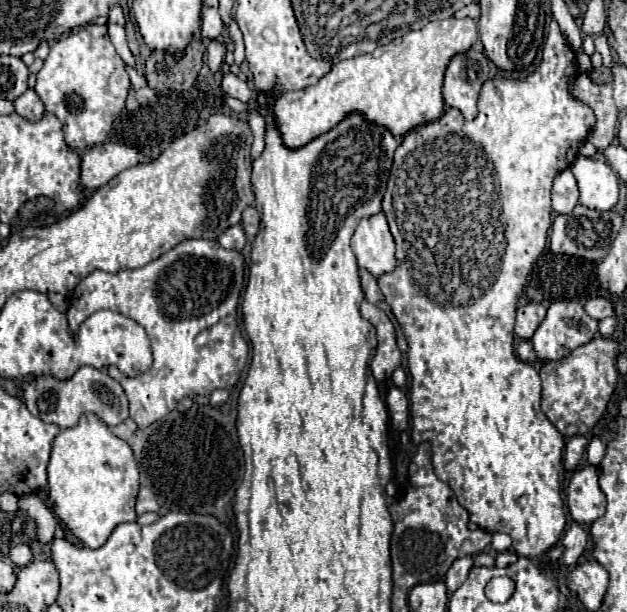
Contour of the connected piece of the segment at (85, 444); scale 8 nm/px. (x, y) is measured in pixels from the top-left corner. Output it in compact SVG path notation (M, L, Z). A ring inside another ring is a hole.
M84 414L74 428L62 430L52 444L48 462L48 494L52 494L54 514L66 524L66 528L88 548L100 548L118 524L136 520L134 504L138 496L138 466L132 448L124 440L116 438L94 414Z

